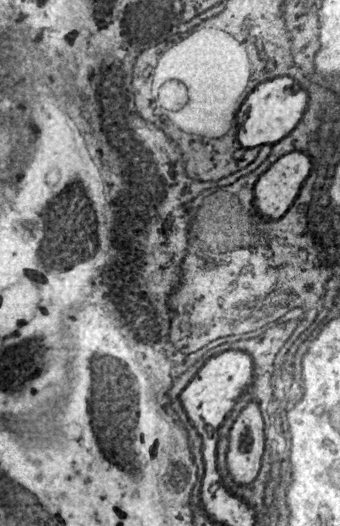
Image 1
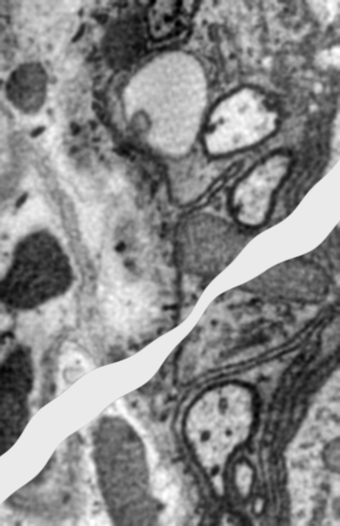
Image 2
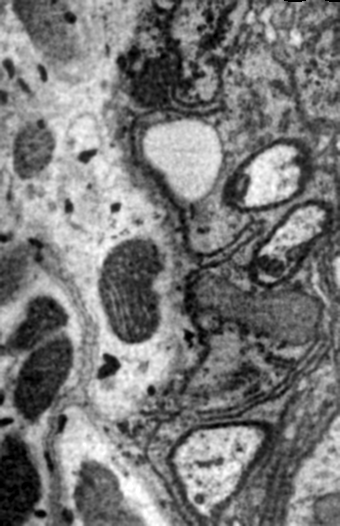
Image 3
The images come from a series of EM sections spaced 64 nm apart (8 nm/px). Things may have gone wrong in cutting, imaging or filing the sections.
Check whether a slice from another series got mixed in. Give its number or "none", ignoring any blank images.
none

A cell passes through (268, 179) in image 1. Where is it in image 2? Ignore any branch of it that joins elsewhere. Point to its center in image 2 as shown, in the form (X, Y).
(252, 200)

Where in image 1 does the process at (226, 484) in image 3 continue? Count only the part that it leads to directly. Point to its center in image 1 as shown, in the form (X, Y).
(213, 393)

